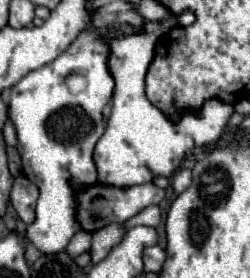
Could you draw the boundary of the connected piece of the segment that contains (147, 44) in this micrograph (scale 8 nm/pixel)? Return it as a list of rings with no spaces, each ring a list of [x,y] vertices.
[[[167,18],[163,22],[147,22],[145,32],[119,36],[109,40],[111,56],[109,70],[115,78],[115,92],[111,99],[111,116],[107,120],[105,134],[95,144],[93,160],[97,164],[101,184],[133,186],[151,182],[153,176],[171,178],[173,172],[187,158],[187,150],[193,146],[203,146],[217,142],[223,134],[225,124],[233,114],[231,104],[221,104],[221,100],[209,100],[197,116],[181,116],[181,124],[173,124],[157,106],[153,106],[143,90],[143,78],[147,66],[153,60],[153,48],[157,38],[177,24],[177,18]]]

